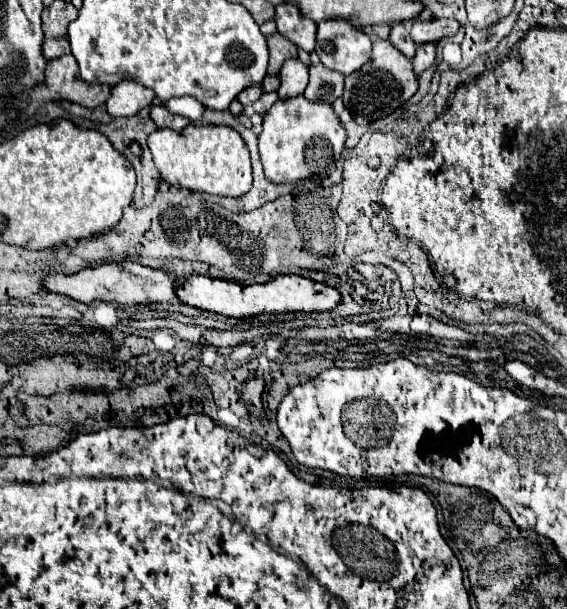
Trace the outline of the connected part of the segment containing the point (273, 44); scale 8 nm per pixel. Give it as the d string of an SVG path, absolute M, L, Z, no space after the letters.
M274 33L268 37L268 49L270 49L270 65L268 65L268 75L278 75L284 61L288 59L298 59L298 47L282 37L280 33Z

